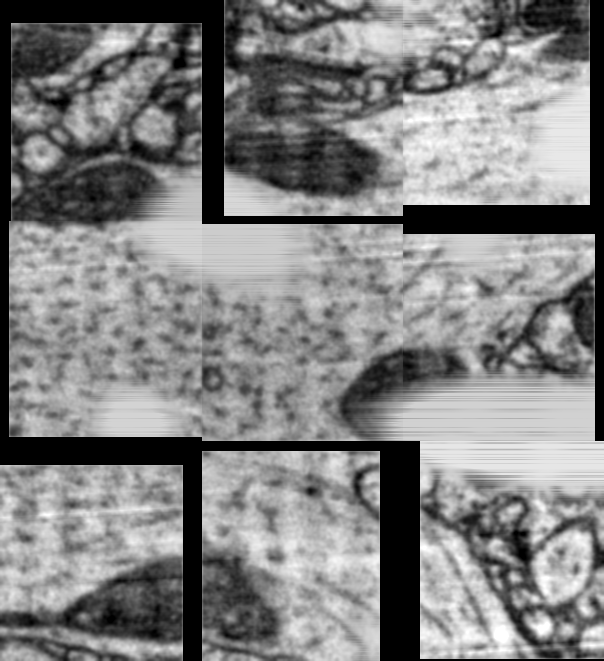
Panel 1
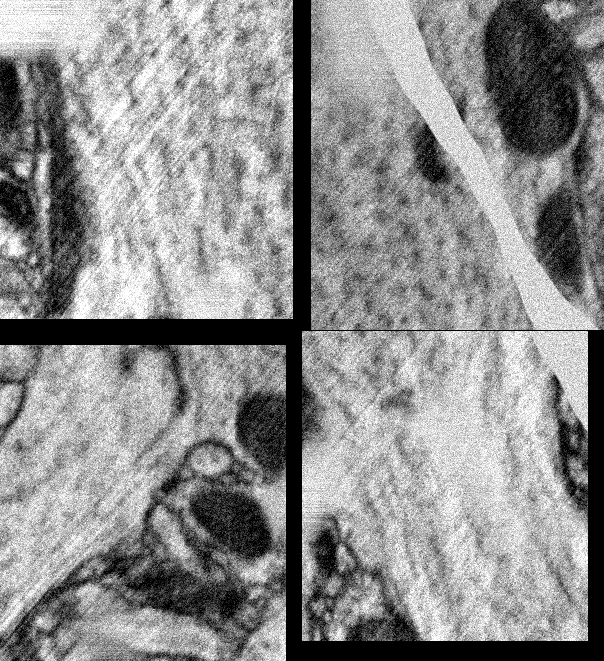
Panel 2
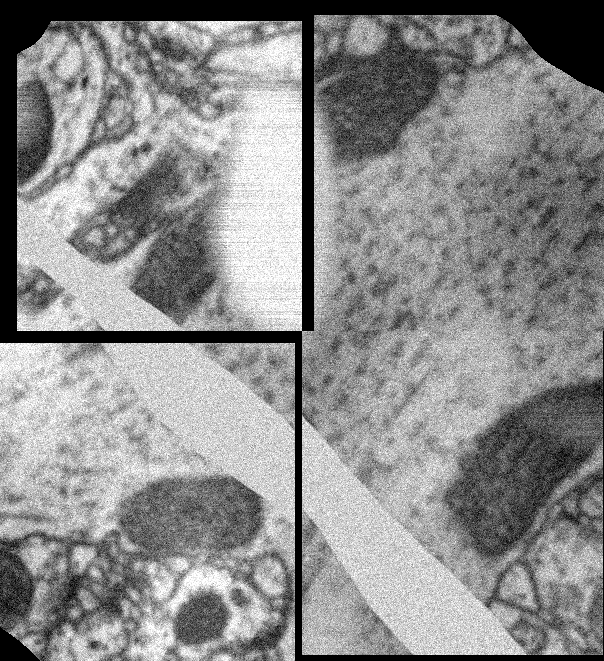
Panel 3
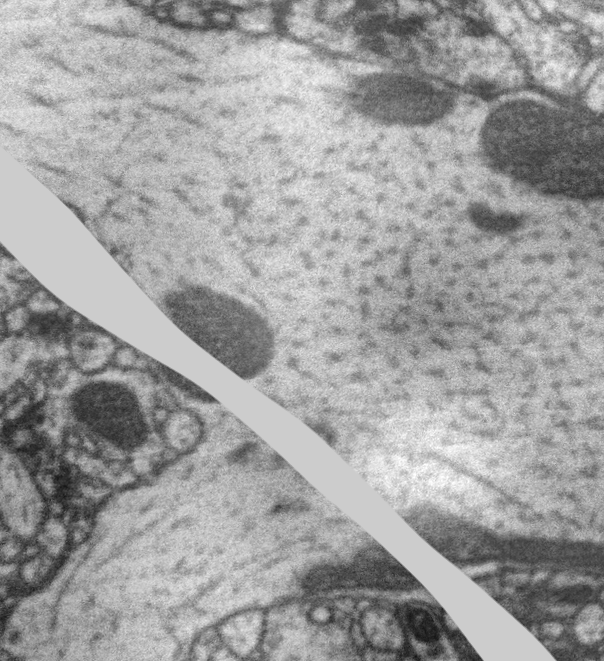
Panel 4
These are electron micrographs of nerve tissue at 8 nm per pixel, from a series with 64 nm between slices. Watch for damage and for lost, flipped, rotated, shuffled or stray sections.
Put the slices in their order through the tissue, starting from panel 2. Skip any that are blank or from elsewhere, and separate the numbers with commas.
2, 4, 1, 3

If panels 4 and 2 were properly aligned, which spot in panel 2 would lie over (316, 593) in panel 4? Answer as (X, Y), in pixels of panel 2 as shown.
(45, 304)

